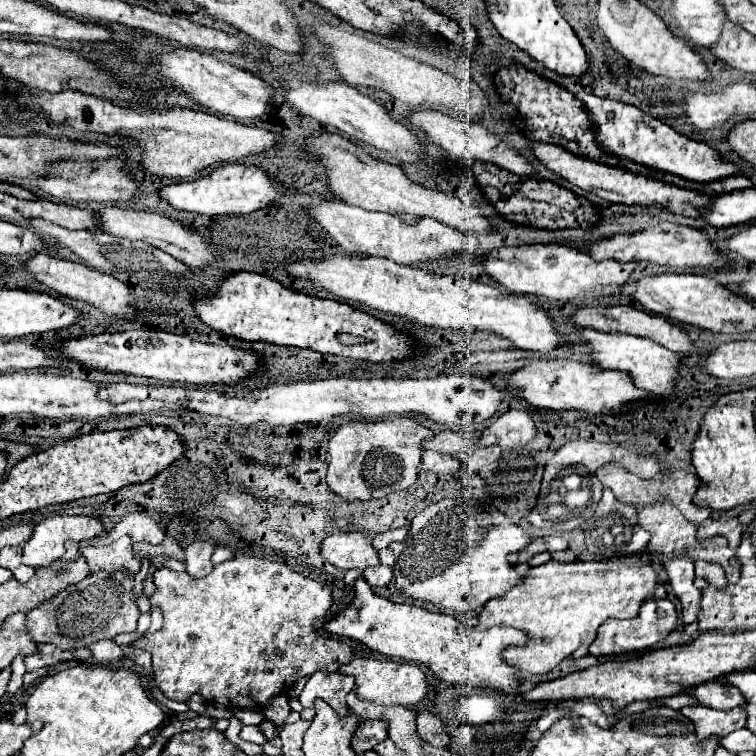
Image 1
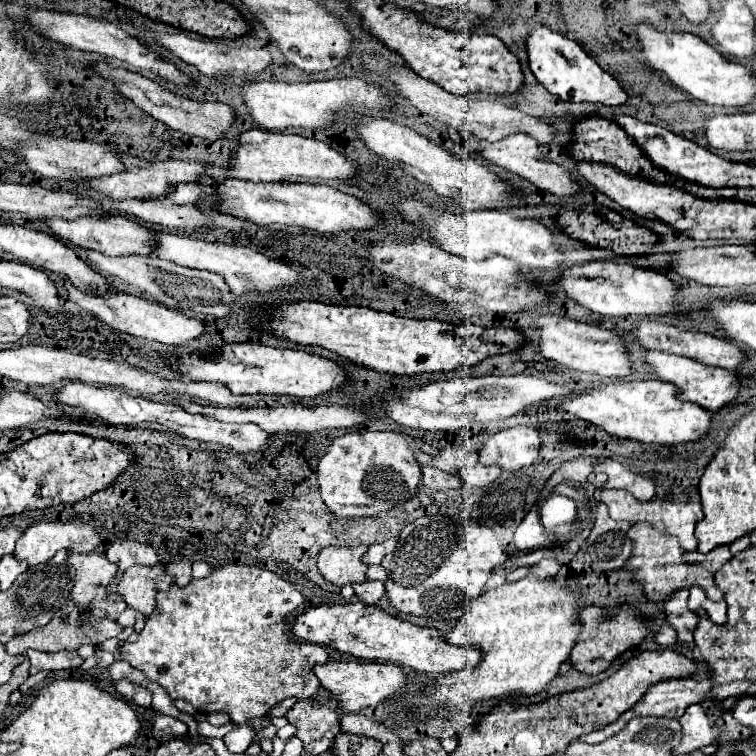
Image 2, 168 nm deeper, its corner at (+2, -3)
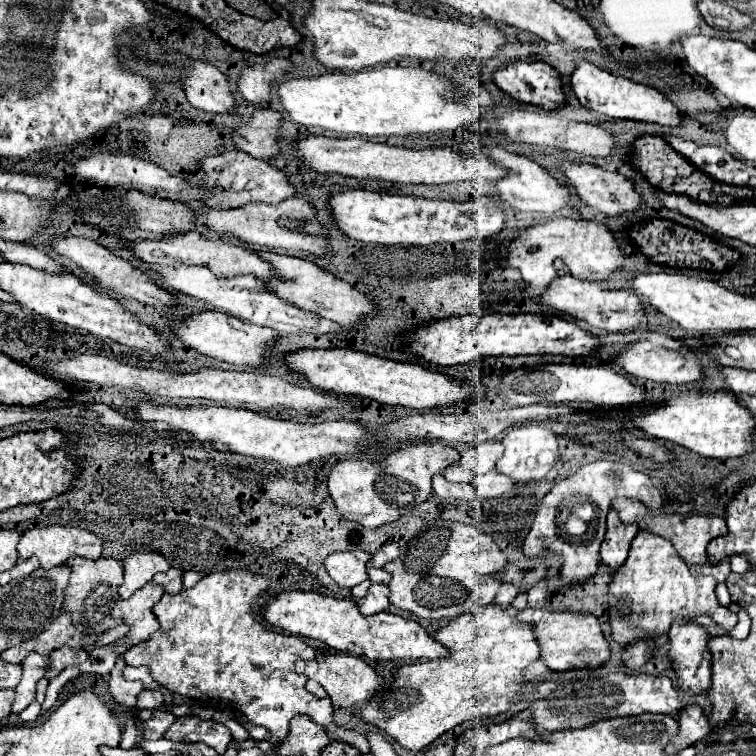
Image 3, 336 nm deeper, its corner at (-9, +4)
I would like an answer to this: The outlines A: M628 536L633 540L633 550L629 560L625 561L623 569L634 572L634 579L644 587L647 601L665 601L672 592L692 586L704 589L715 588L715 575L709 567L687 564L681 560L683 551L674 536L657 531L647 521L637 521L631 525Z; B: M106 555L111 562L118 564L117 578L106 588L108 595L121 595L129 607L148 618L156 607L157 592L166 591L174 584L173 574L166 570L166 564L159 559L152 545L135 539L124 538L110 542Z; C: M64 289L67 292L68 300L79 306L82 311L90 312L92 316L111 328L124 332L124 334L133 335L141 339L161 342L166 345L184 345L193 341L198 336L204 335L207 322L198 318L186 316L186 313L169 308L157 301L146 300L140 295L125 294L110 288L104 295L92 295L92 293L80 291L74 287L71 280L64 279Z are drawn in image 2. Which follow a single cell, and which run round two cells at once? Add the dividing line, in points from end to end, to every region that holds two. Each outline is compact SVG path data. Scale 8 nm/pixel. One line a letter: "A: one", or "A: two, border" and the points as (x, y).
A: one
B: two, border (158, 558), (152, 566), (134, 563), (115, 582)
C: one

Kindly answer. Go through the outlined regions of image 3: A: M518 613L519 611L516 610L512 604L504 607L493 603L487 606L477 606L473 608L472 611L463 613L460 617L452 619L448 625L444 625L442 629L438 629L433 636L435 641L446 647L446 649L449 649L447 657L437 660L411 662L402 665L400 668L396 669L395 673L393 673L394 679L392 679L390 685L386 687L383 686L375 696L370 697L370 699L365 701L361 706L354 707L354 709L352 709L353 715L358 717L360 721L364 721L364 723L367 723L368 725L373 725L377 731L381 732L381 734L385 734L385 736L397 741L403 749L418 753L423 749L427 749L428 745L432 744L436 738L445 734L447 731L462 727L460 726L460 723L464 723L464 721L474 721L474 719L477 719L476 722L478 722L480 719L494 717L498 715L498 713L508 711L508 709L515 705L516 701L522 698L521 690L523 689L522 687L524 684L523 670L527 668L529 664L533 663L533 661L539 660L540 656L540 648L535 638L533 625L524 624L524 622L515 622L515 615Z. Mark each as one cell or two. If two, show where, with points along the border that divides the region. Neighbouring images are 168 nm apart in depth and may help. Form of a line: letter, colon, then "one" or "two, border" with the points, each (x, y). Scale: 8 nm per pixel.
A: one

